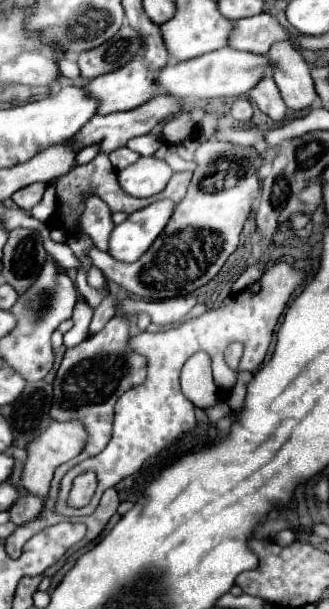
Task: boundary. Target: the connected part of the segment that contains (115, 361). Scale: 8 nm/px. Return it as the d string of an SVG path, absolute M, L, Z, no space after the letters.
M117 313L107 323L107 327L103 327L103 331L87 337L77 347L65 351L65 357L61 361L61 367L59 367L55 383L53 383L53 405L49 409L49 419L83 423L83 427L87 431L87 445L73 461L57 467L51 487L59 487L59 481L63 479L65 471L69 471L73 465L77 465L79 461L93 457L105 449L105 445L111 439L115 401L127 389L143 383L143 379L147 375L145 359L141 355L135 355L133 351L127 351L127 339L129 339L129 323L121 313Z

